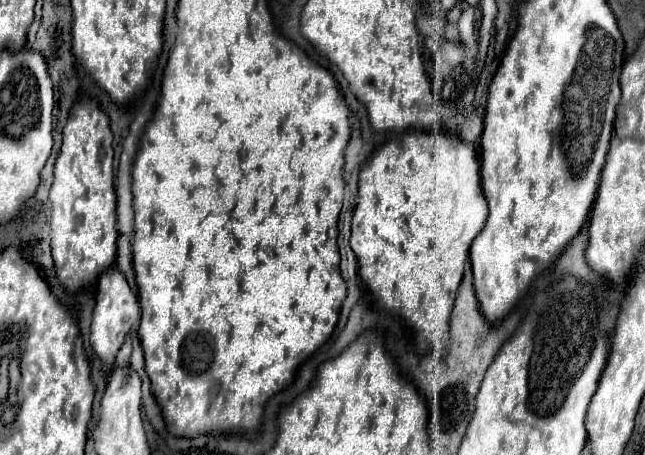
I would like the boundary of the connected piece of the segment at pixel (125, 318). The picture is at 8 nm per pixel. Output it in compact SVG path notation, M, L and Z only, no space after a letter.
M115 266L109 268L105 274L101 274L99 284L97 284L97 304L93 308L93 324L91 324L89 344L91 344L91 350L95 352L95 356L101 360L105 374L109 374L111 368L115 366L115 356L117 356L131 324L139 322L139 316L141 316L139 302L137 302L135 294L131 292L125 276Z

